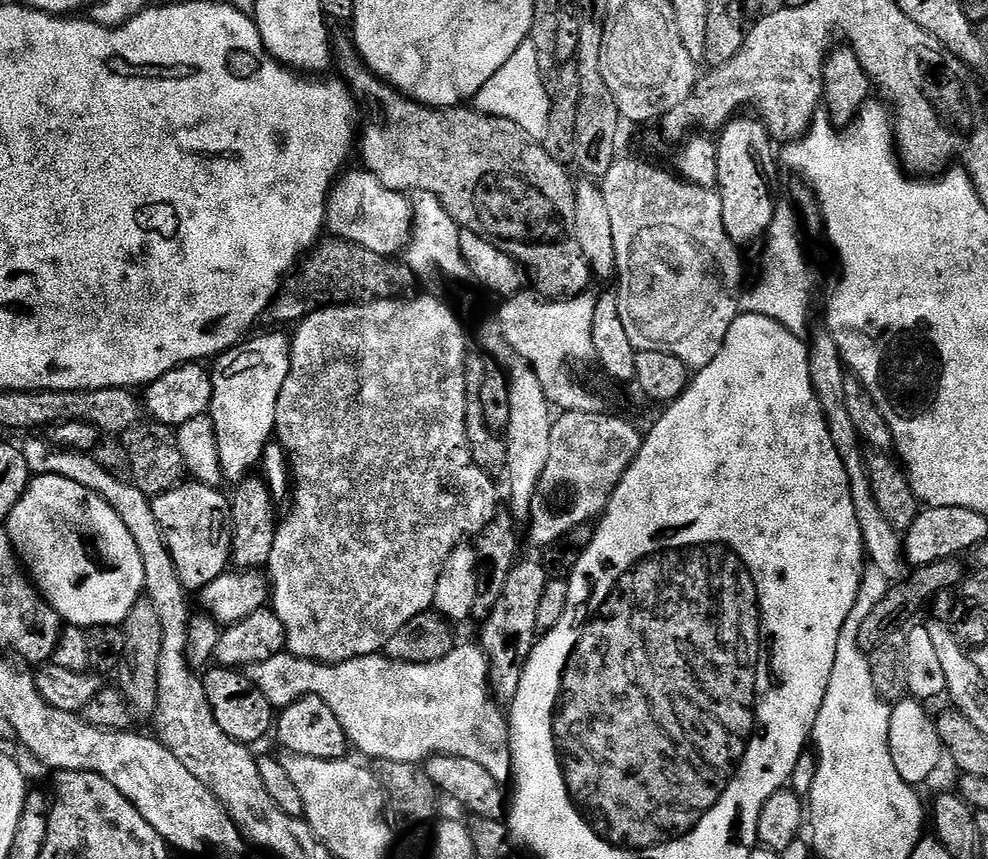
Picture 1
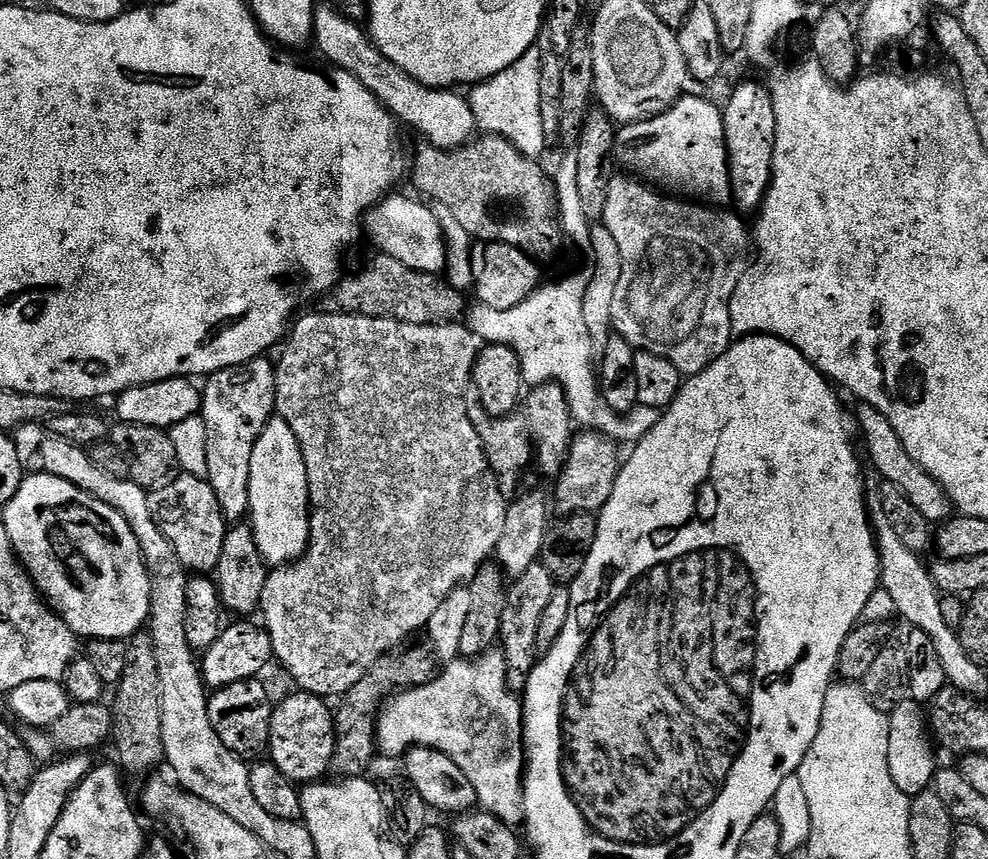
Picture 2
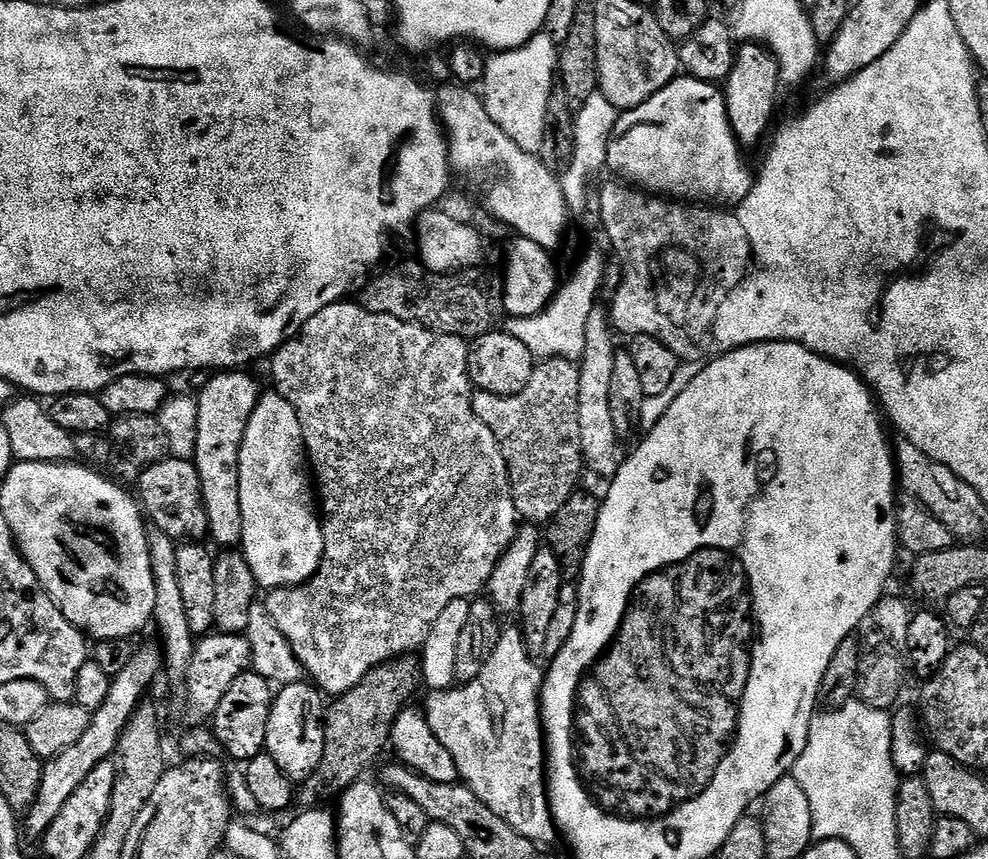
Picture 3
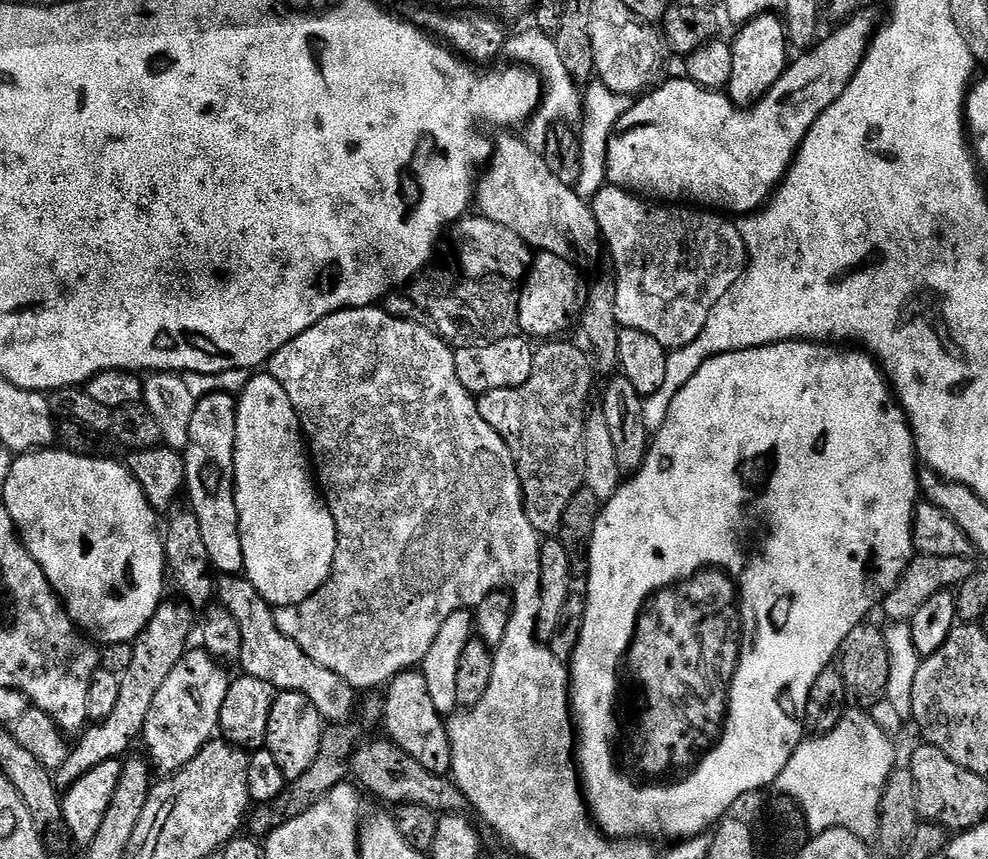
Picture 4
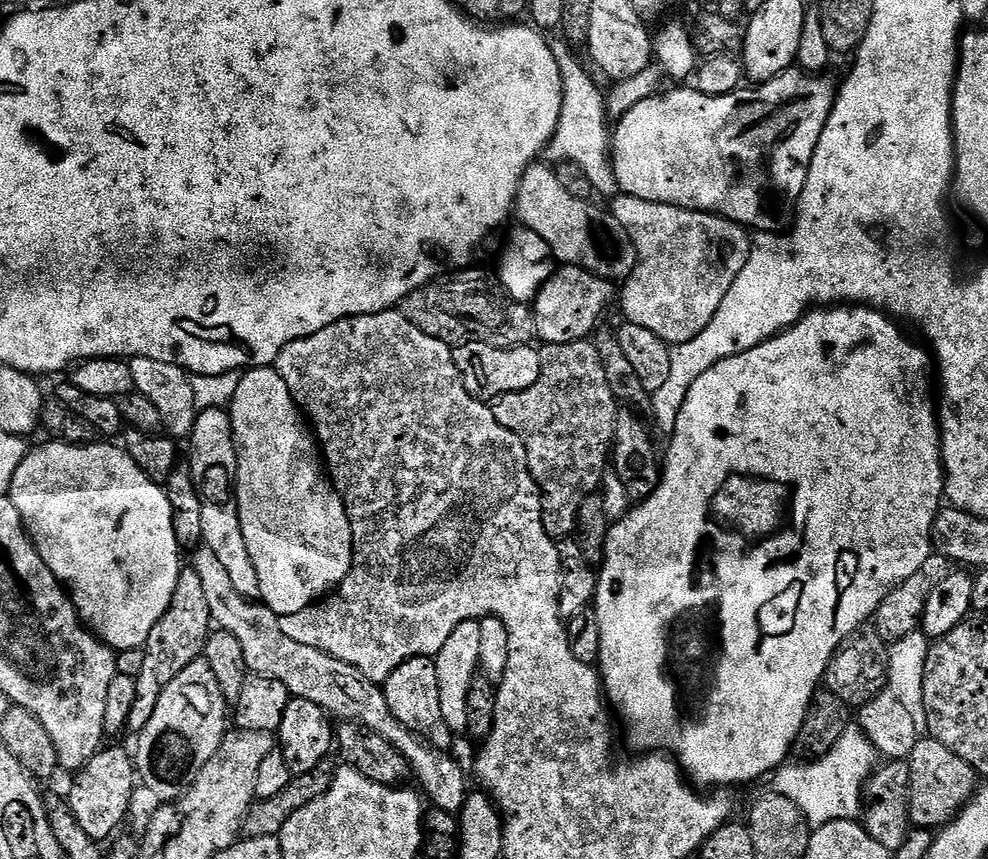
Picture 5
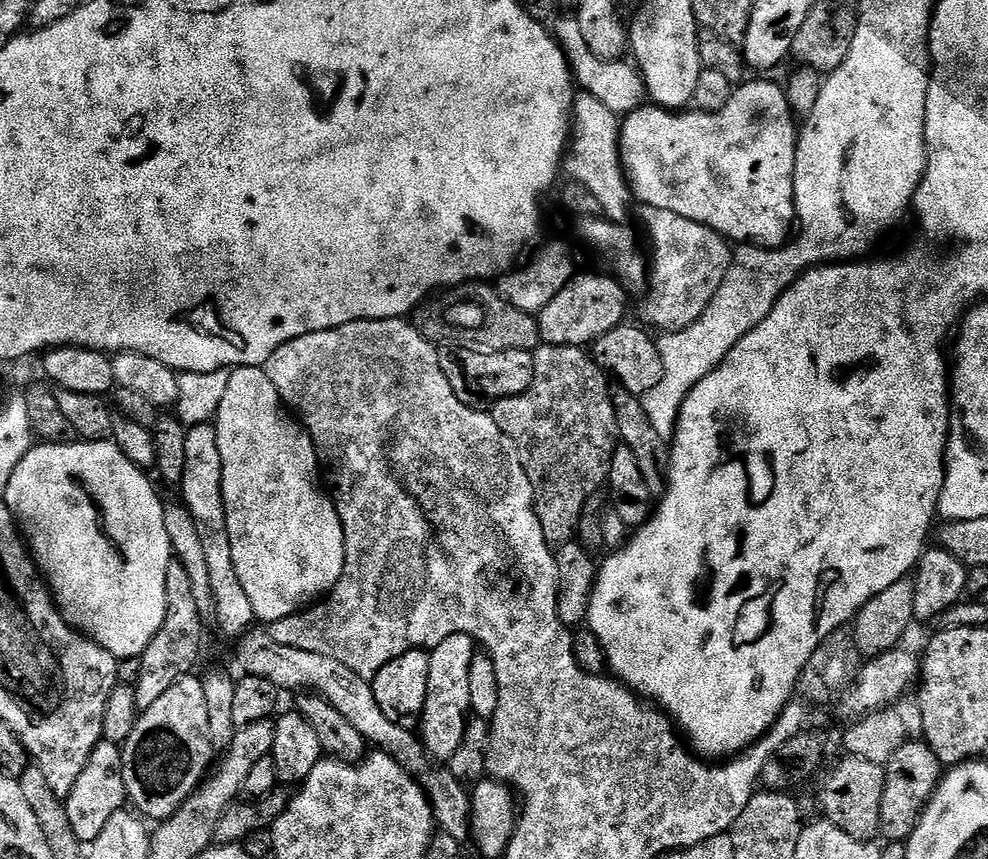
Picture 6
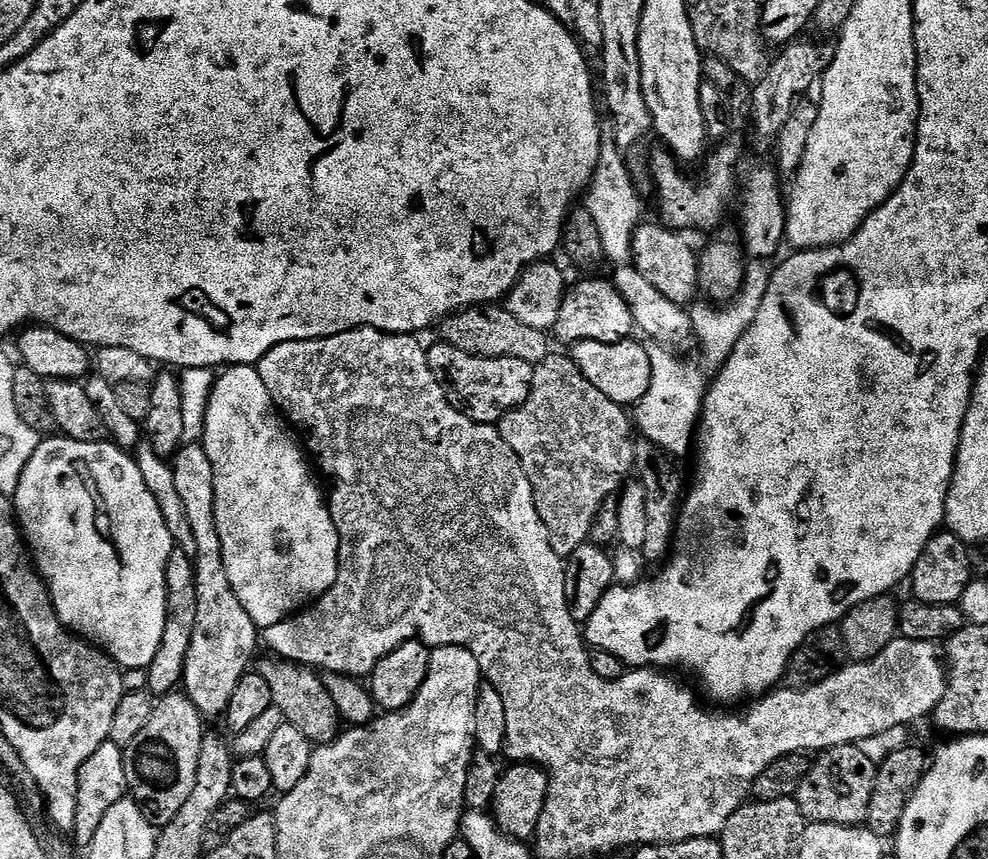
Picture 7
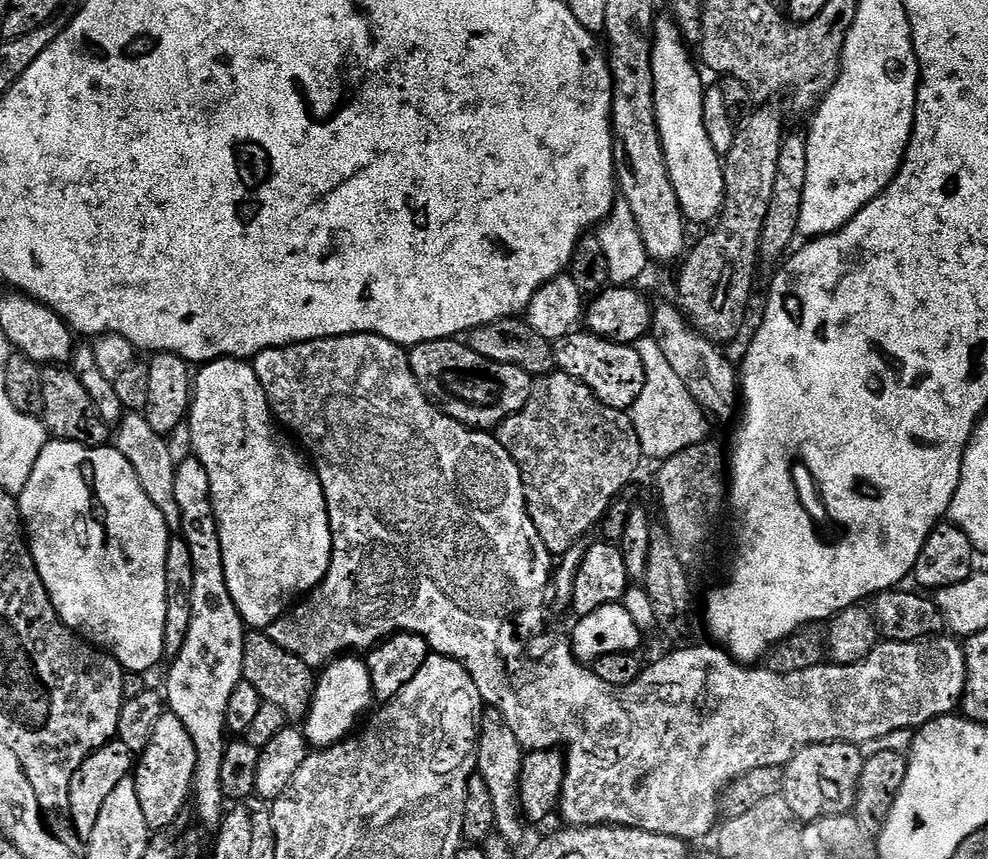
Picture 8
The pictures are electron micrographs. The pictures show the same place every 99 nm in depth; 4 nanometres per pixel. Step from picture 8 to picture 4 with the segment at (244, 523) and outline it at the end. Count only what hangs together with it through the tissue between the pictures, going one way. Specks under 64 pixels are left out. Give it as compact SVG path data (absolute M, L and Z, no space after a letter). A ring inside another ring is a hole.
M270 374L253 375L249 384L238 393L234 470L240 541L244 555L243 575L273 609L295 608L313 596L332 575L336 523L314 475L306 451L306 437L300 426L300 415L294 410L286 390L282 390L282 386Z

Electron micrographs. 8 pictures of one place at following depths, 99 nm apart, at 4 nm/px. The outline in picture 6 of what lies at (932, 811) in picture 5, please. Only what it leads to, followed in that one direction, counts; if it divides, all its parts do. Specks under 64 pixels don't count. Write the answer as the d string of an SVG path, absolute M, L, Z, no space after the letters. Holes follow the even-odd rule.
M908 740L889 758L885 767L885 788L881 800L881 837L888 840L907 841L914 834L916 821L932 800L942 779L942 765L934 750L919 740Z

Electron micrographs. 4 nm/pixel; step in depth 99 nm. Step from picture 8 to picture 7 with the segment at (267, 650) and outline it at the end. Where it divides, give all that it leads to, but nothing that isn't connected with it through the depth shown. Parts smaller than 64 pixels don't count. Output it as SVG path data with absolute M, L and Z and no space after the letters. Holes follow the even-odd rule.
M267 659L258 664L258 670L262 674L262 678L266 680L267 685L270 686L272 707L282 710L284 723L300 730L313 746L333 744L342 731L342 721L340 719L340 711L334 706L334 698L330 698L330 694L324 688L321 673L305 668L303 664L293 664L291 660Z

